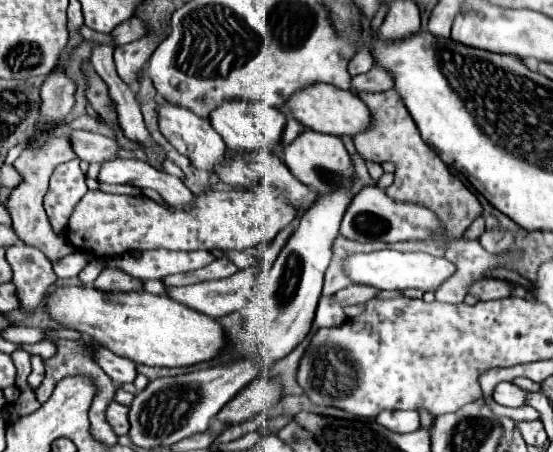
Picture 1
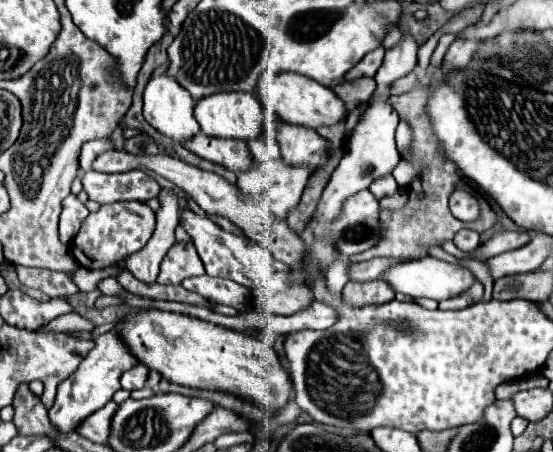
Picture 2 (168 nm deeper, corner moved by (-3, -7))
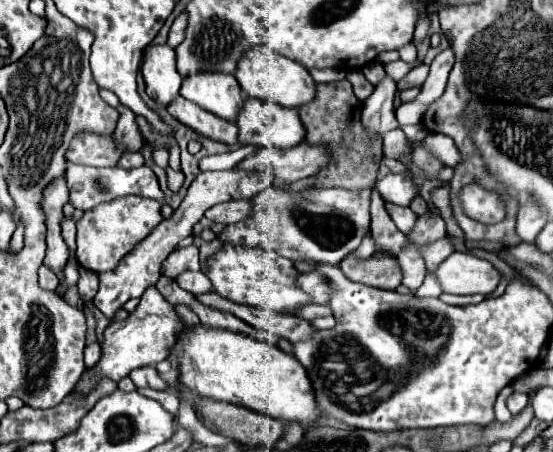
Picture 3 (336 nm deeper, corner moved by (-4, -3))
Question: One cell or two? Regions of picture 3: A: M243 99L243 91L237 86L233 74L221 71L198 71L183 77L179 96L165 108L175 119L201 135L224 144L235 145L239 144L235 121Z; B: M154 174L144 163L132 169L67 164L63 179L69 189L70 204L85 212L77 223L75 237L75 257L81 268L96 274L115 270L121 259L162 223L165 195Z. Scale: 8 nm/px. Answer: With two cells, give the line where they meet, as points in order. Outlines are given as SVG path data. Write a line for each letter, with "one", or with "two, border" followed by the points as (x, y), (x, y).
A: two, border (179, 96), (181, 95), (196, 102), (214, 114), (234, 122)
B: two, border (163, 202), (144, 196), (127, 195), (102, 202), (85, 212)

